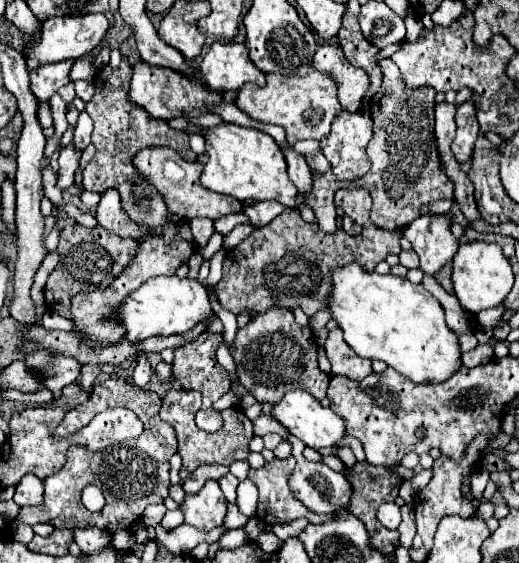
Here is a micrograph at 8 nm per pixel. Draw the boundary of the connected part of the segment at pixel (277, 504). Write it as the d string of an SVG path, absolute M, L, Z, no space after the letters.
M273 458L265 462L263 468L249 470L249 480L259 488L257 518L265 524L287 524L297 518L309 518L311 514L299 504L299 500L289 490L289 478L295 470L295 458L285 460Z

